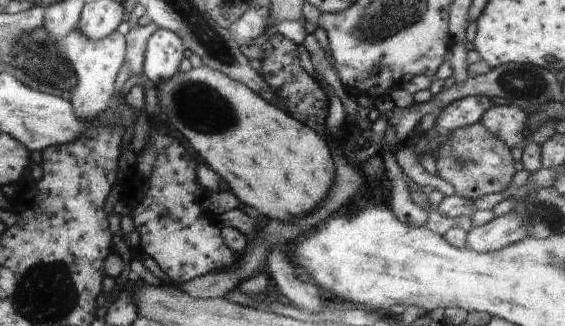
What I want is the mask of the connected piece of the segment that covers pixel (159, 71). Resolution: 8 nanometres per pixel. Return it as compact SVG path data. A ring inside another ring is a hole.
M159 28L147 40L144 53L143 73L154 83L173 77L179 63L187 54L181 38L173 31Z

